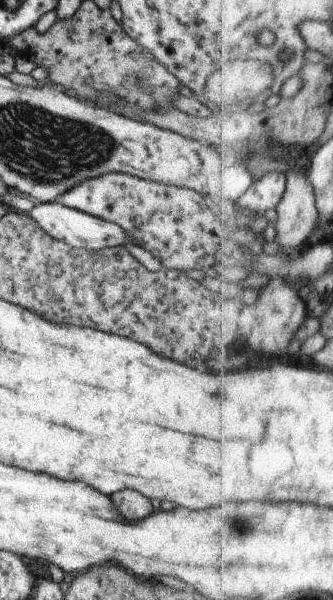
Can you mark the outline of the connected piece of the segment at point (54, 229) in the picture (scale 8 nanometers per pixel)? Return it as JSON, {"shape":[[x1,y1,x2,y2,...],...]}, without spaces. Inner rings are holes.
{"shape":[[57,201,36,204,28,215,54,239,63,241,73,248,84,248,98,251,108,248,124,247,126,243,136,245,137,241,129,236,127,231,117,223,106,221,105,219,72,209,71,207,59,204]]}

